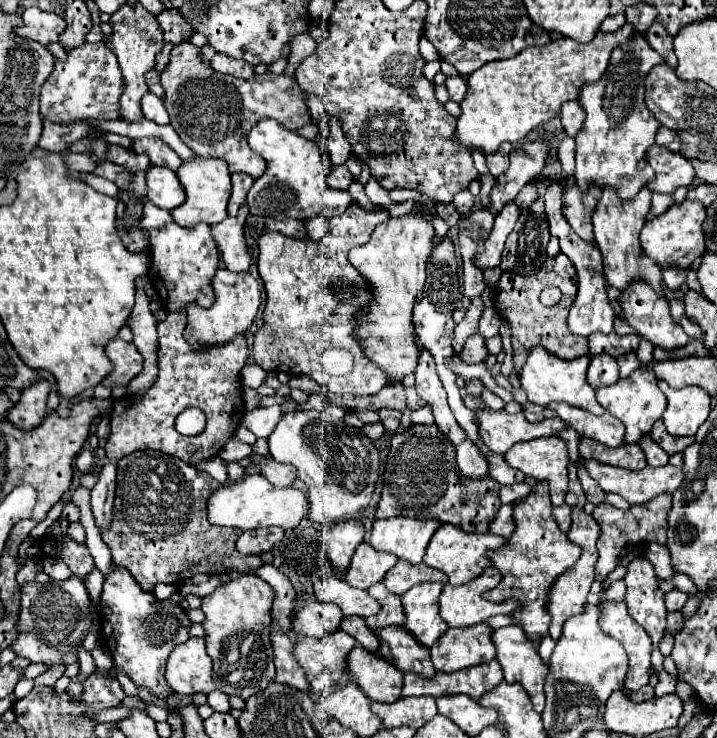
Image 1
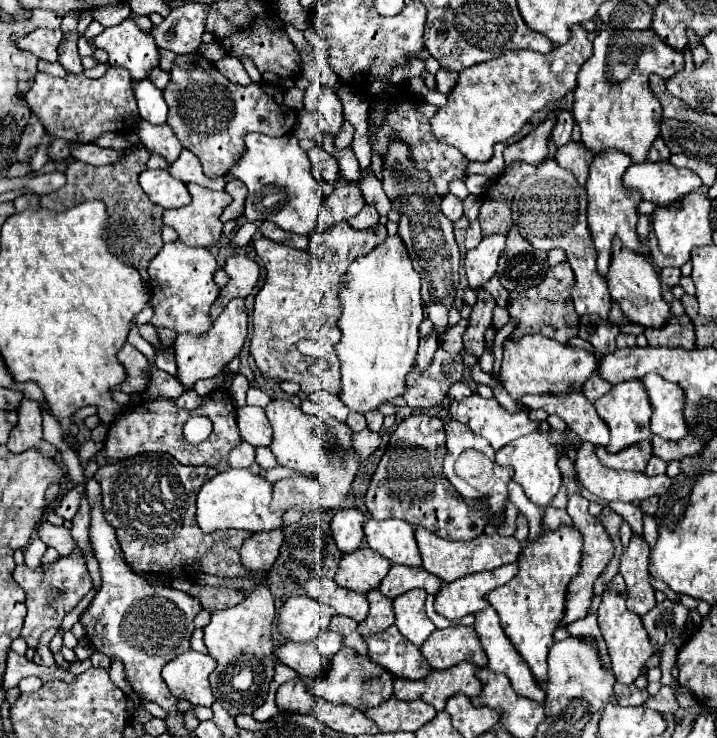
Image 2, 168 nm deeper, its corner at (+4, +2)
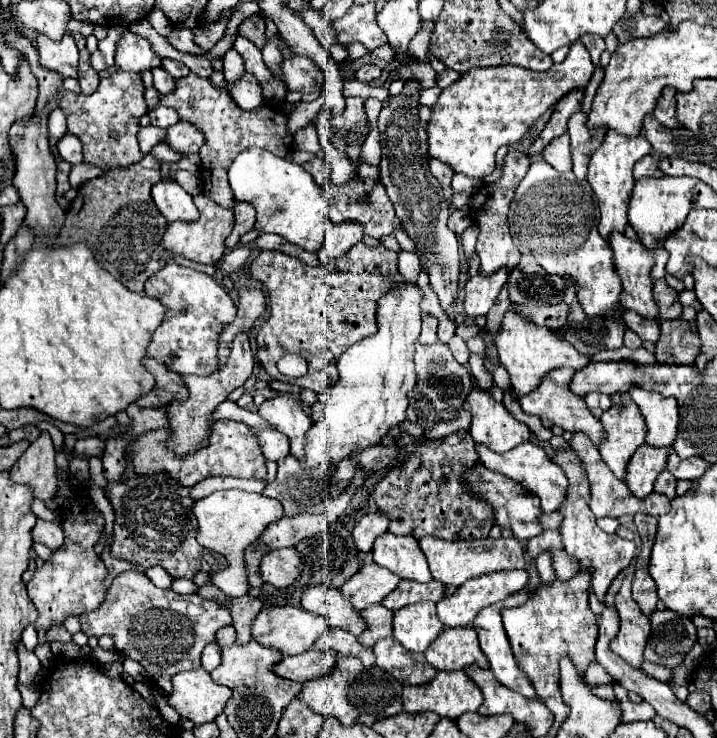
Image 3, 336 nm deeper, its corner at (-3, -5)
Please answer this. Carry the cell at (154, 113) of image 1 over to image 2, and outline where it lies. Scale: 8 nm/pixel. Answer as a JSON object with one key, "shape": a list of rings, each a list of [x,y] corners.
{"shape":[[[148,79],[134,85],[134,95],[138,101],[140,117],[154,125],[164,125],[168,115],[168,105],[162,97],[162,91],[156,89]]]}

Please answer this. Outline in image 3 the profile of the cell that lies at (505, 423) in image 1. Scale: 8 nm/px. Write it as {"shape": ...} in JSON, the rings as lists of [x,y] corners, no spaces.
{"shape":[[[473,388],[467,396],[467,404],[469,404],[471,414],[473,414],[469,434],[473,436],[473,440],[477,444],[487,444],[493,452],[507,452],[507,450],[511,450],[511,448],[529,440],[529,436],[531,436],[529,428],[523,422],[515,420],[501,402],[493,400],[493,396],[489,392],[485,392],[481,388]]]}

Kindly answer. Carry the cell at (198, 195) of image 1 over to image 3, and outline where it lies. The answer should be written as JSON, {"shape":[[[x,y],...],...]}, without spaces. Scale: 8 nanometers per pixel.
{"shape":[[[203,194],[193,196],[195,204],[199,206],[199,220],[197,222],[171,222],[163,234],[163,246],[171,252],[171,256],[183,256],[187,260],[199,262],[199,264],[217,264],[225,254],[225,238],[233,230],[235,214],[229,208],[221,208],[213,200],[205,198]]]}

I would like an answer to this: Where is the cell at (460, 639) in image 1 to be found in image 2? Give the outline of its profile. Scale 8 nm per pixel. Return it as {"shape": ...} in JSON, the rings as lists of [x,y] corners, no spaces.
{"shape":[[[452,625],[448,629],[436,629],[420,647],[432,669],[450,669],[456,663],[470,661],[474,665],[486,665],[486,653],[476,637],[476,629],[468,625]]]}

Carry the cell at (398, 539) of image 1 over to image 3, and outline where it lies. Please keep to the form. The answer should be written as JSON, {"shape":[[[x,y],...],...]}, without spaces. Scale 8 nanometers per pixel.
{"shape":[[[391,532],[381,534],[373,546],[373,560],[399,578],[417,582],[433,580],[419,542],[411,536],[395,536]]]}

